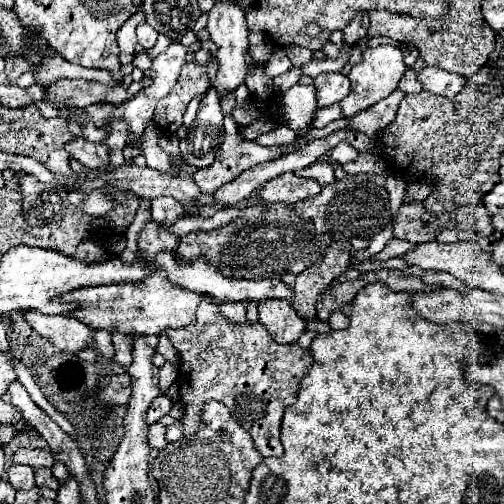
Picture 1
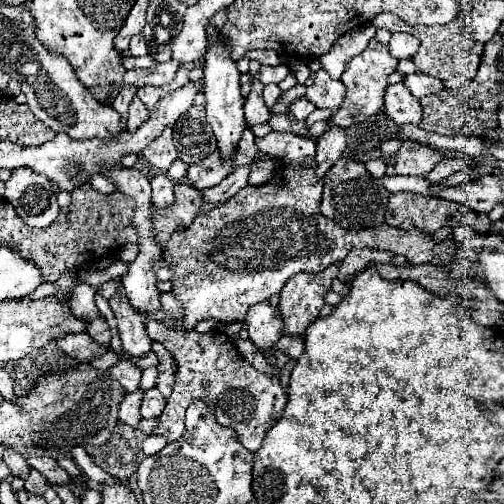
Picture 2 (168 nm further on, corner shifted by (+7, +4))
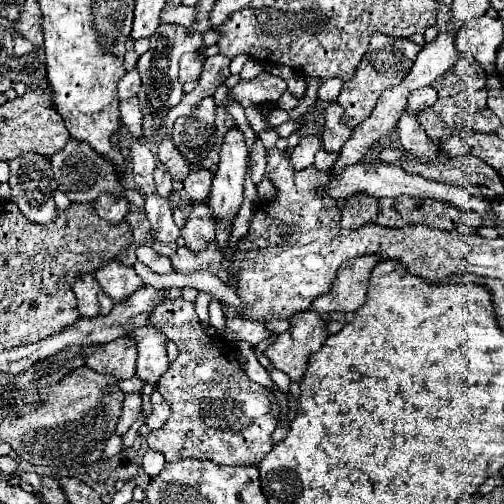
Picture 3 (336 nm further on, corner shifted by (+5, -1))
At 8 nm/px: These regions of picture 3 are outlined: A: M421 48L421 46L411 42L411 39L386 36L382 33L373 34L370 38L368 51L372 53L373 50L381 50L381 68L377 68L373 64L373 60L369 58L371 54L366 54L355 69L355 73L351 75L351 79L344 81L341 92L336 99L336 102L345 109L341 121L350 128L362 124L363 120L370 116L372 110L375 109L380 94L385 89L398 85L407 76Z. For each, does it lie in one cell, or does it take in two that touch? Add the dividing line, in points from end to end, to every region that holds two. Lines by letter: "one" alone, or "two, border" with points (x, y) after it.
A: one

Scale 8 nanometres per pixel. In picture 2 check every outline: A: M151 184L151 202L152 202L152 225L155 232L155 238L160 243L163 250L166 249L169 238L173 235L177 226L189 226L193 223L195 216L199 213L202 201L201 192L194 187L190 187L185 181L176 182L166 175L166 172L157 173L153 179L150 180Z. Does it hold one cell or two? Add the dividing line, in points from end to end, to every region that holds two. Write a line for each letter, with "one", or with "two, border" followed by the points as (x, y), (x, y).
A: two, border (176, 182), (173, 186), (172, 204), (165, 207), (152, 206)

